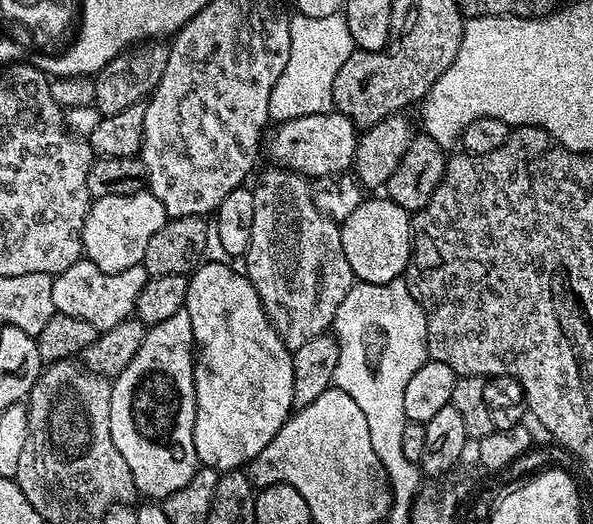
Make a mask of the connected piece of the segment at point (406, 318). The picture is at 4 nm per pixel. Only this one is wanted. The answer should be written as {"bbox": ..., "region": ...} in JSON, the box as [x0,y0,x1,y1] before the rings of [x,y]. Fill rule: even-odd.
{"bbox":[331,279,427,471],"region":[[[395,279],[385,285],[371,285],[354,282],[347,290],[347,298],[339,302],[331,329],[337,337],[339,346],[339,363],[335,365],[333,387],[346,391],[355,398],[356,405],[369,419],[371,442],[378,457],[390,457],[400,462],[403,471],[414,471],[415,465],[405,459],[403,450],[403,430],[407,423],[403,398],[404,390],[411,376],[426,362],[427,318],[419,302],[411,294],[404,279]],[[369,324],[378,324],[385,335],[385,349],[381,352],[381,369],[373,372],[369,365],[369,356],[365,353],[365,335]]]}

